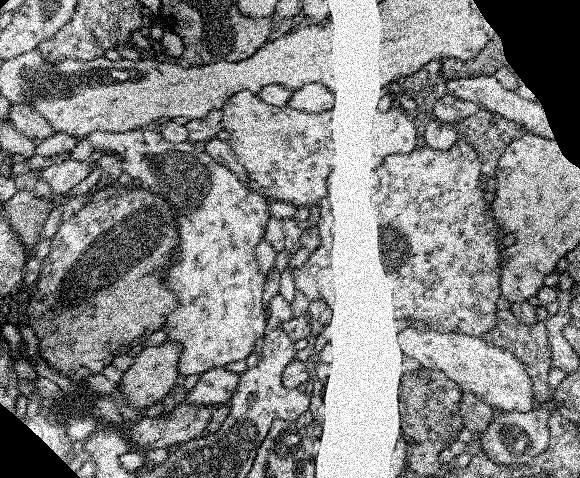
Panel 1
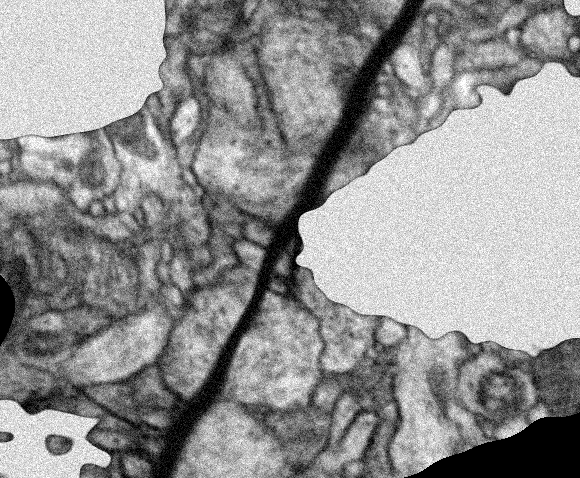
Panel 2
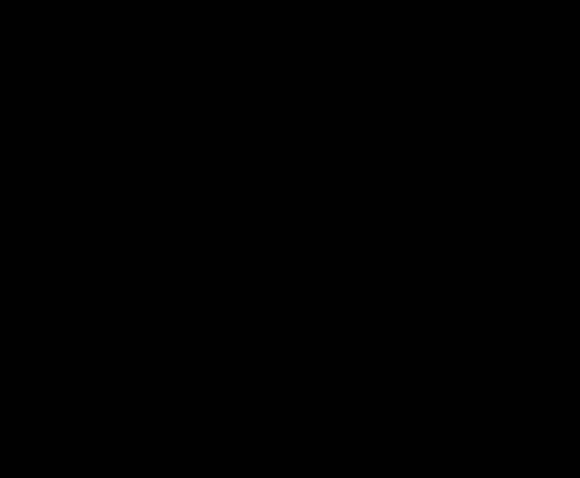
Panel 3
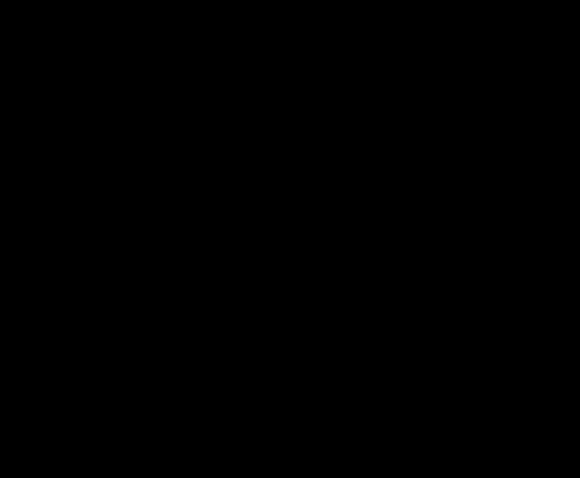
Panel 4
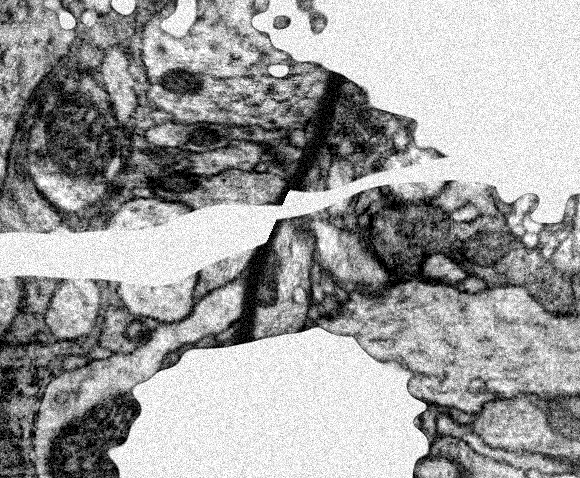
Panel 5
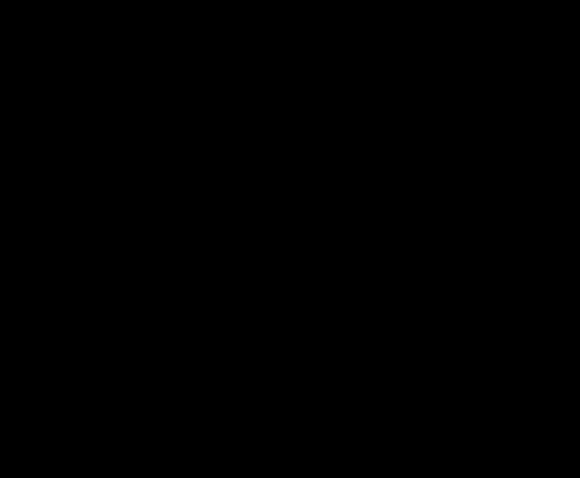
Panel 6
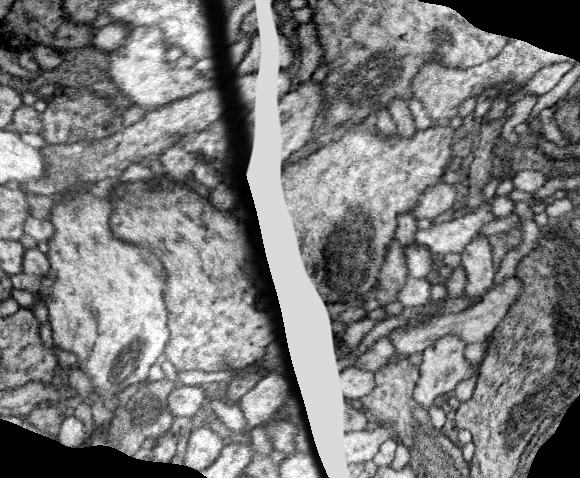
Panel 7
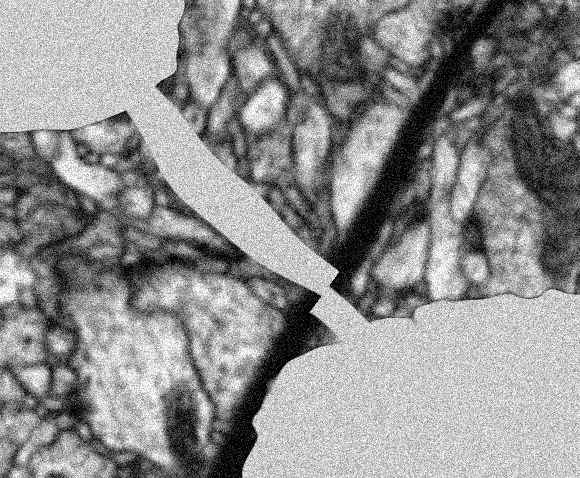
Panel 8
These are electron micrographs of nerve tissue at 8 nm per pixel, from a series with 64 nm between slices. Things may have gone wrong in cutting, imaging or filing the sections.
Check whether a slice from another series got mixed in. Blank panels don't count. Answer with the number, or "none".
5

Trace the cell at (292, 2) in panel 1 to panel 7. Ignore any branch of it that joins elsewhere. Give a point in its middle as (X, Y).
(386, 458)

